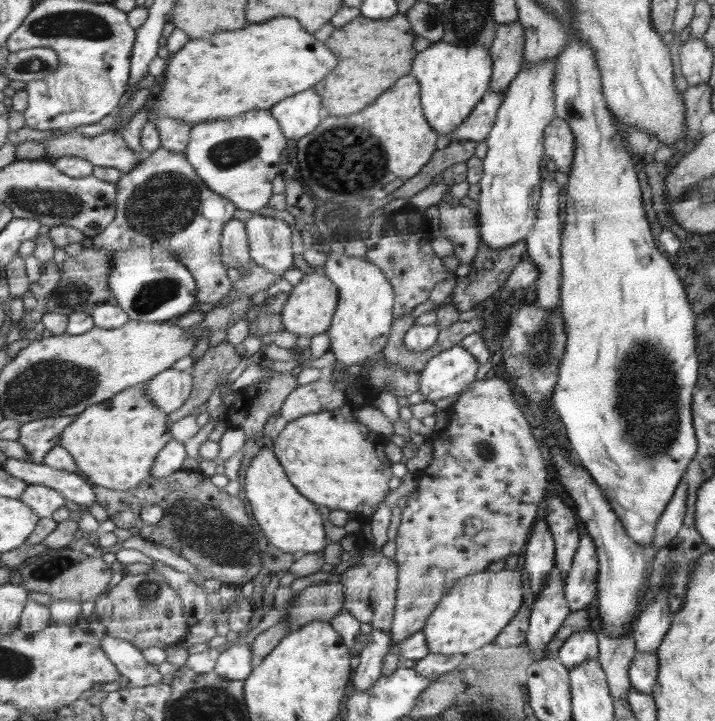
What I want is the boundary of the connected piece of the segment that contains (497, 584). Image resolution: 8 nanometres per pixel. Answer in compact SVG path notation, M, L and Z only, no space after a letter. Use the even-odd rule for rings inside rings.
M504 567L498 572L489 569L458 579L422 628L428 652L432 654L468 654L494 642L517 616L524 603L522 568Z

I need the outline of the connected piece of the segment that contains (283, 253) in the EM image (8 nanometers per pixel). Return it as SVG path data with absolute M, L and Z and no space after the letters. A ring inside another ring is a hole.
M254 212L245 227L252 264L283 275L292 266L292 230L288 223Z

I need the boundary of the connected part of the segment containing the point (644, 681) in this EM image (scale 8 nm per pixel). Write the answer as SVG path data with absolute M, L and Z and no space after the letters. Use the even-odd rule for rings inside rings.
M636 652L629 668L631 688L652 694L660 674L660 658L656 652Z

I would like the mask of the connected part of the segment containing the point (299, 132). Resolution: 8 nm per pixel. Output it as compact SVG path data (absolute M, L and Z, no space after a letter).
M309 88L281 100L269 112L280 122L282 132L287 137L298 140L320 126L324 116L322 102L321 96Z

